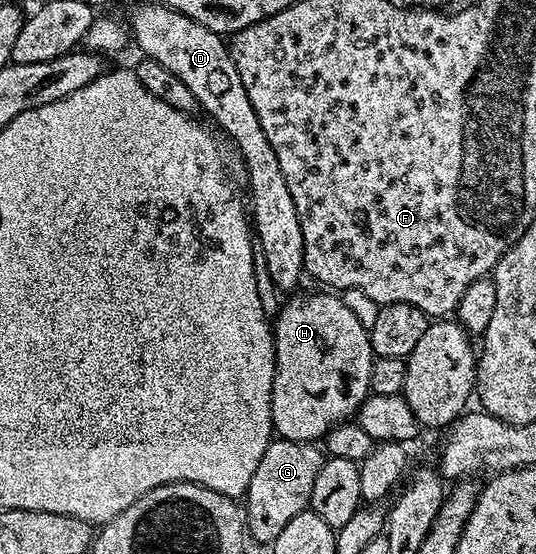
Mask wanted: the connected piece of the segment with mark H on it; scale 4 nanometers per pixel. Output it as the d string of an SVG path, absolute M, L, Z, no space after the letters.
M322 292L326 294L302 294L295 293L286 302L286 307L275 317L272 322L274 331L274 383L272 384L272 424L274 425L274 434L278 438L287 438L293 442L312 442L317 443L325 439L326 433L333 430L335 426L353 419L357 415L358 409L362 407L362 402L370 393L370 377L372 376L372 364L376 357L374 349L370 346L370 335L367 327L356 320L352 308L348 308L345 297L339 296L334 292Z

